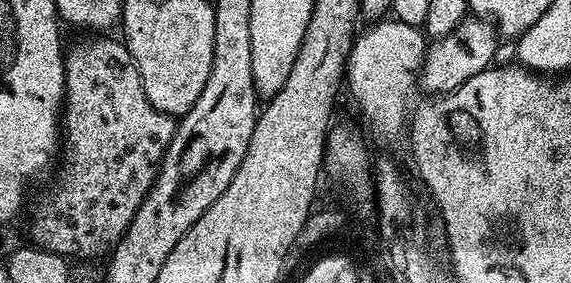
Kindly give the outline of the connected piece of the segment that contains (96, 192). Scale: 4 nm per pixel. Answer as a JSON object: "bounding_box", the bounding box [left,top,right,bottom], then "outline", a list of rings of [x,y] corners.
{"bounding_box":[28,36,177,260],"outline":[[[89,36],[86,37],[89,38],[86,42],[77,42],[70,50],[68,47],[65,54],[65,104],[61,120],[65,163],[61,166],[61,179],[58,180],[57,187],[53,190],[53,195],[46,202],[38,204],[37,211],[34,212],[33,219],[29,222],[28,241],[32,245],[60,254],[69,260],[74,260],[73,258],[93,258],[96,254],[103,253],[102,255],[104,255],[106,252],[112,251],[113,247],[117,245],[117,241],[127,232],[135,212],[139,212],[139,204],[143,204],[147,192],[153,186],[153,181],[157,179],[163,156],[167,152],[167,148],[177,131],[177,122],[174,115],[159,112],[151,104],[151,100],[147,100],[147,92],[143,92],[143,80],[139,76],[139,68],[135,64],[135,60],[125,46],[124,41],[117,39],[116,42],[115,39],[109,37],[113,36]]]}

